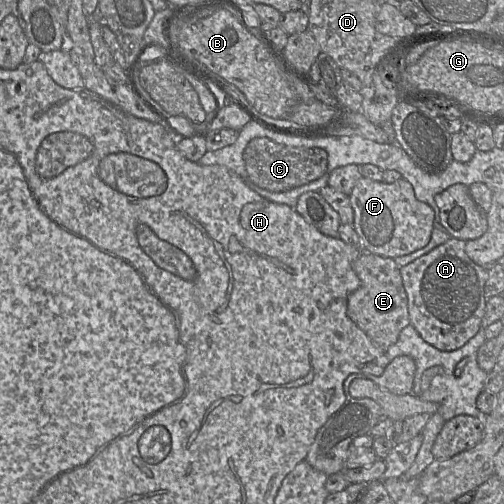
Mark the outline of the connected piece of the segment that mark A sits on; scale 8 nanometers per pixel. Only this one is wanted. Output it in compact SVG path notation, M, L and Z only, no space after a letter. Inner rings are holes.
M454 237L427 254L400 268L403 286L408 298L411 324L424 341L441 351L453 351L464 346L481 328L487 299L485 283L488 269L474 263L465 252L465 241Z

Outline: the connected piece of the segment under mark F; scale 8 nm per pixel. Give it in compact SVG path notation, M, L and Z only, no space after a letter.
M362 177L351 194L354 211L353 228L365 251L388 258L410 254L425 247L434 229L434 211L419 201L410 182L401 178L393 183Z

